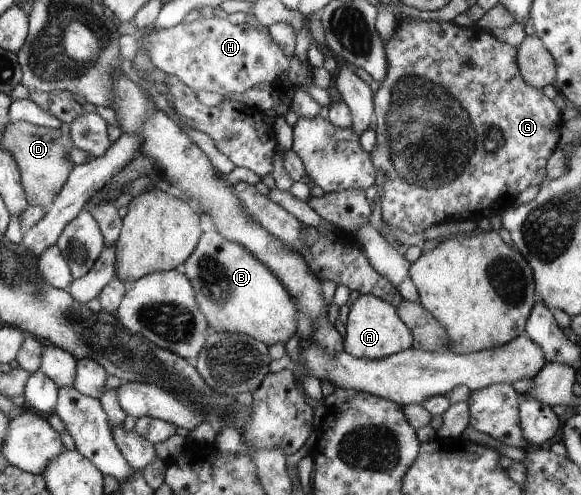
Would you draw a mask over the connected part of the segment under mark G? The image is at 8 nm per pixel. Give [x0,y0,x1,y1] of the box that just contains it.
[371,17,563,234]

